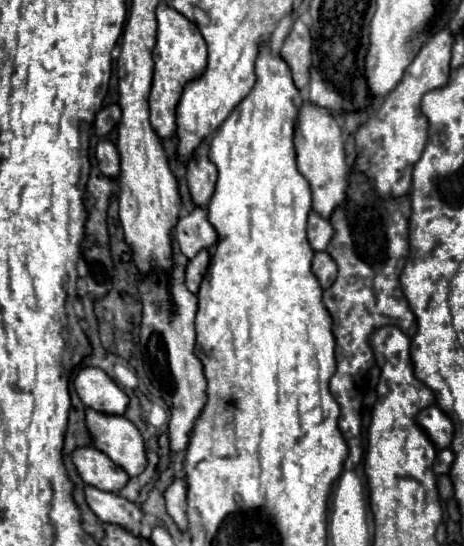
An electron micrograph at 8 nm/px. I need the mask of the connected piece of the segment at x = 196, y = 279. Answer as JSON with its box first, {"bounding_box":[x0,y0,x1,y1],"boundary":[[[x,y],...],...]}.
{"bounding_box":[185,250,209,294],"boundary":[[[201,250],[193,260],[187,262],[187,268],[185,268],[185,286],[187,286],[189,292],[197,294],[207,266],[209,266],[209,252],[207,250]]]}

